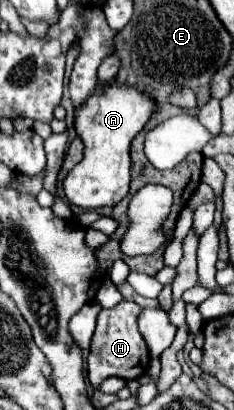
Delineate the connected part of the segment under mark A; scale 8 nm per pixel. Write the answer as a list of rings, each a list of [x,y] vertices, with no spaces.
[[[97,84],[95,92],[75,110],[75,130],[85,144],[85,158],[63,180],[67,200],[81,208],[115,206],[129,192],[129,144],[157,112],[149,94],[125,84]]]

